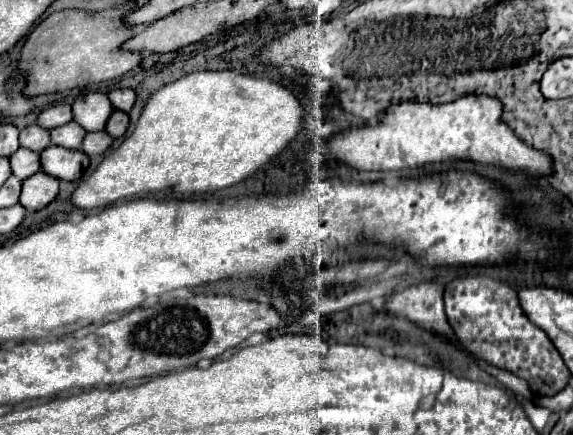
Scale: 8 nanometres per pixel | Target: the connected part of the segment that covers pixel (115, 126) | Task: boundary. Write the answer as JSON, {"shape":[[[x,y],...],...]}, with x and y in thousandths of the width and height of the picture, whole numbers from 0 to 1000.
{"shape":[[[199,253],[195,267],[188,271],[182,299],[185,299],[195,317],[209,317],[209,313],[216,313],[220,294],[223,294],[223,262],[220,262],[220,257],[209,257],[209,253]]]}

